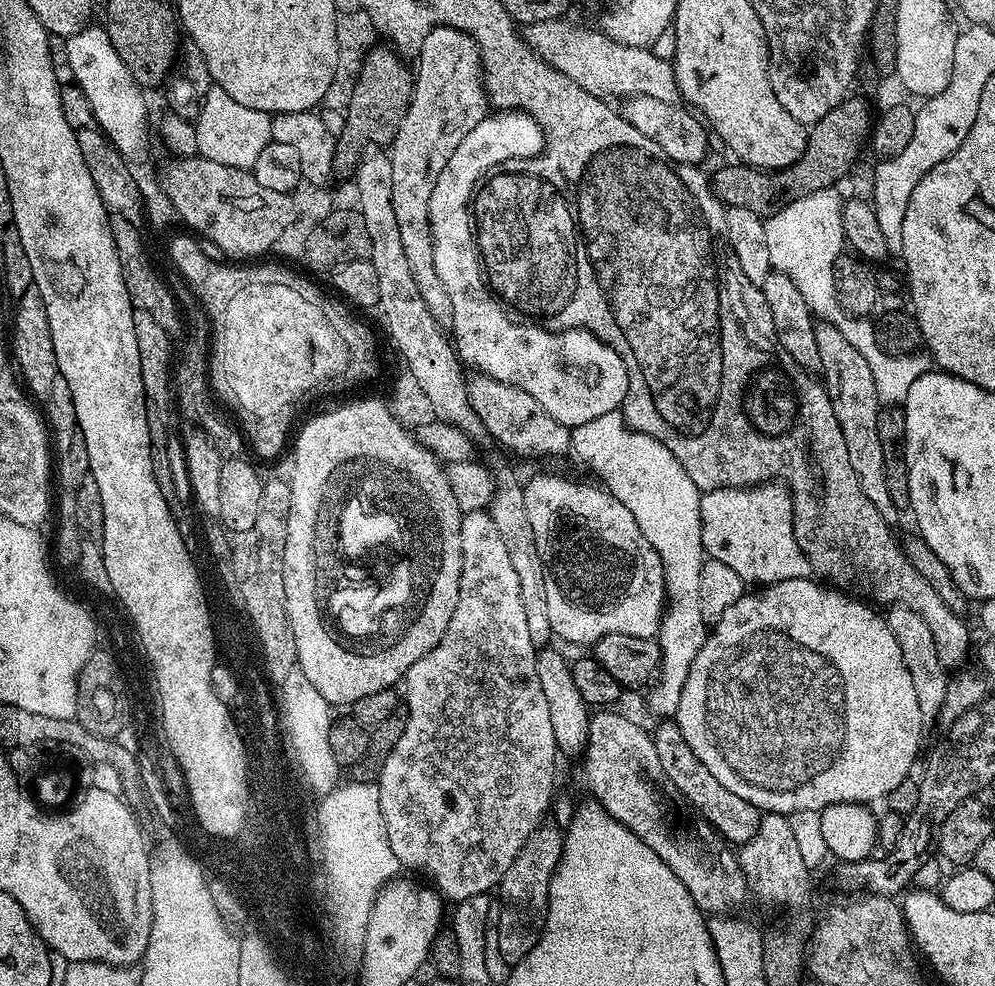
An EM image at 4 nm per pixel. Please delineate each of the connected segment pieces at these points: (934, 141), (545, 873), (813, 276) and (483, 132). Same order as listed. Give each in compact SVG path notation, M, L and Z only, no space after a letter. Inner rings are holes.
M916 127L910 146L906 146L902 154L877 163L876 173L872 176L870 203L878 214L878 226L882 226L882 238L886 238L889 253L899 254L902 250L902 218L906 214L906 202L910 202L910 194L914 194L914 186L918 186L920 179L935 164L950 158L950 154L958 150L961 139L956 132L924 132Z
M547 824L536 828L534 834L530 834L526 846L514 860L514 866L506 870L498 885L500 917L497 915L494 920L498 930L498 942L494 948L495 951L500 951L499 959L509 966L515 966L519 960L526 958L526 954L530 954L530 950L534 950L546 922L550 882L564 849L561 829Z
M835 187L823 188L806 198L798 198L790 202L782 210L764 220L766 230L766 246L770 249L770 262L777 272L786 274L802 298L810 306L813 317L819 318L825 324L834 325L870 362L870 374L874 374L874 386L881 401L888 406L903 405L906 394L910 394L910 386L926 371L929 371L930 360L927 355L913 354L911 356L888 356L878 346L876 325L871 319L861 318L845 312L836 296L836 262L846 248L844 231L842 230L842 196L836 193Z
M496 110L484 117L478 126L466 138L462 138L462 143L458 145L458 150L450 154L446 166L442 170L444 184L440 184L440 200L469 200L471 201L474 189L479 185L481 179L488 175L493 168L507 160L528 160L531 156L538 156L544 150L544 135L534 122L534 118L525 112L515 110Z

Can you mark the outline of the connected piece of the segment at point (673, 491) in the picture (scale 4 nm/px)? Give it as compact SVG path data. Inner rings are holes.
M623 411L601 414L591 422L571 429L570 452L598 474L603 487L638 522L638 530L654 546L664 567L664 591L667 596L664 617L660 619L660 675L647 689L648 704L656 718L675 717L678 702L682 702L682 688L698 650L710 631L705 624L698 598L698 582L706 553L702 546L702 518L700 517L699 488L690 482L690 474L682 470L682 462L654 438L633 432L624 422Z

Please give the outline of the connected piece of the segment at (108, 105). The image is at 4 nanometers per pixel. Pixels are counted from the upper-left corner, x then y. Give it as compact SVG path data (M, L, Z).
M89 26L67 37L63 44L63 59L73 70L75 87L80 87L81 94L88 99L88 108L97 120L93 121L124 155L129 165L142 163L148 146L148 140L144 137L148 132L148 104L144 101L146 92L136 83L130 70L126 70L122 58L118 58L118 50L114 50L108 32L103 26Z

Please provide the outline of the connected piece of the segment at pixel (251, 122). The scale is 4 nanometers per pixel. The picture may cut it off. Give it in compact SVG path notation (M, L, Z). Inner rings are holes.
M212 86L194 119L197 132L197 150L210 162L222 162L222 166L234 166L250 170L258 154L272 143L272 116L262 110L250 110L242 102L234 102L226 90Z

